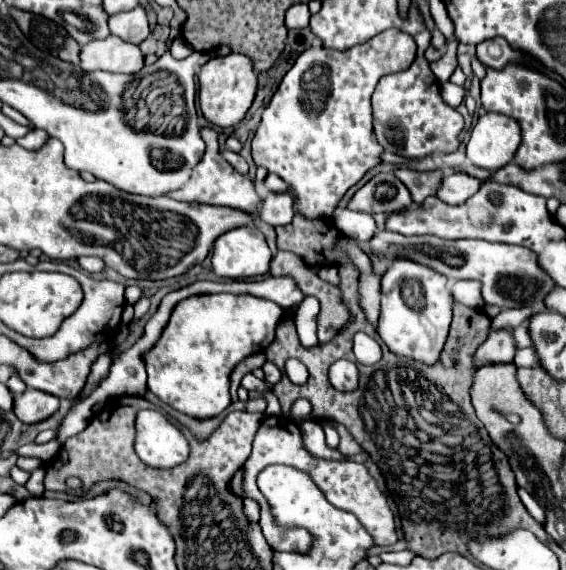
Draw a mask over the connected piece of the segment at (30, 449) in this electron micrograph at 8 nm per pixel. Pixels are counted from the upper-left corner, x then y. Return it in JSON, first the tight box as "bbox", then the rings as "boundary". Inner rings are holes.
{"bbox":[19,440,59,462],"boundary":[[[51,440],[51,442],[45,442],[45,444],[27,444],[23,448],[19,448],[19,456],[37,456],[41,458],[43,462],[51,462],[59,452],[59,442],[57,440]]]}

